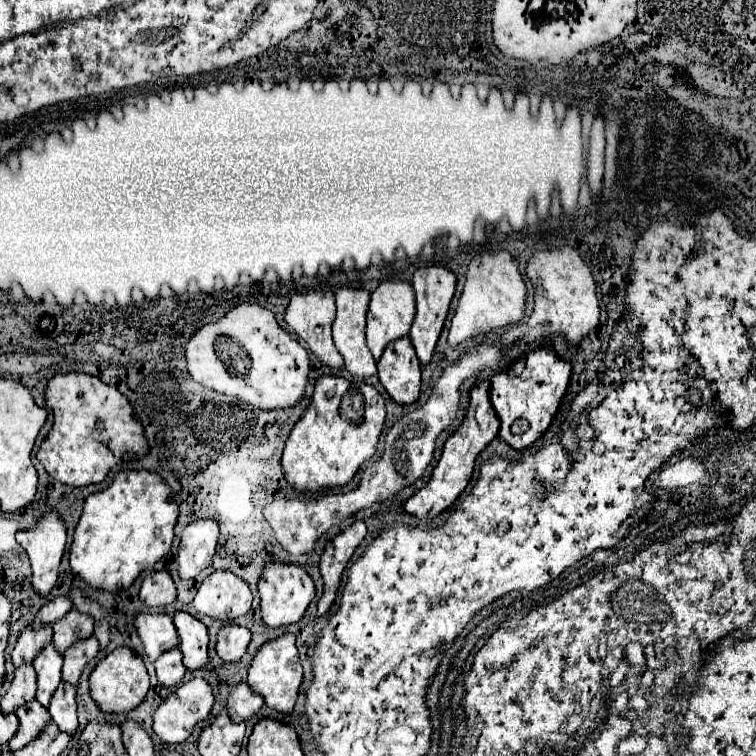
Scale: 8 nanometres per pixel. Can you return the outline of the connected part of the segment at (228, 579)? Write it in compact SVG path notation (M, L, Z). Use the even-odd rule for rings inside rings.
M213 571L199 587L193 605L199 613L219 621L231 621L251 609L249 585L231 571Z

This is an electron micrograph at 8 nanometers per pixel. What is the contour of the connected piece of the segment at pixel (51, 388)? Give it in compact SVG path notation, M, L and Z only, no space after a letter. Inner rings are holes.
M65 373L47 381L45 403L53 409L55 423L37 451L39 463L59 483L83 487L101 483L125 455L145 455L147 441L127 397L95 375Z

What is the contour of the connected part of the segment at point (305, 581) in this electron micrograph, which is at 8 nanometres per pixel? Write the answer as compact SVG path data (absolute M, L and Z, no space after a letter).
M271 559L271 561L265 563L263 575L259 579L259 595L261 595L263 621L269 627L291 625L291 623L297 623L303 617L305 609L309 607L311 599L315 597L315 583L303 567Z

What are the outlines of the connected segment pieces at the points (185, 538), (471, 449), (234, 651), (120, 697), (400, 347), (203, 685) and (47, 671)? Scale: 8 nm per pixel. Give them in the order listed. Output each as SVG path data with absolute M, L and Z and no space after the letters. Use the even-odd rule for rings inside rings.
M219 517L197 519L185 527L179 543L179 577L193 579L209 563L219 537Z
M479 381L477 385L471 387L471 391L469 391L469 405L467 405L463 423L445 441L443 453L441 453L441 457L439 457L439 461L437 461L437 465L435 465L435 469L433 469L427 485L421 487L419 491L415 491L407 499L407 503L405 503L405 511L411 517L427 517L427 519L433 519L433 517L441 515L459 497L459 493L467 487L467 483L471 479L471 473L473 473L475 457L499 433L499 417L497 417L493 405L491 405L489 389L491 389L491 383L489 381Z
M225 625L217 635L215 651L223 661L239 661L249 645L251 633L247 627L239 625Z
M117 647L105 659L101 659L89 675L91 697L99 703L101 711L107 713L127 713L135 709L149 691L149 675L143 659L129 647Z
M409 337L391 341L379 363L379 379L395 403L413 403L419 397L421 365Z
M193 677L179 685L175 693L153 713L153 731L165 743L185 741L193 727L203 721L213 707L213 693L205 679Z
M53 643L45 645L39 655L33 659L33 667L37 671L37 701L47 707L51 701L51 693L55 693L61 683L61 665L63 655L53 647Z

